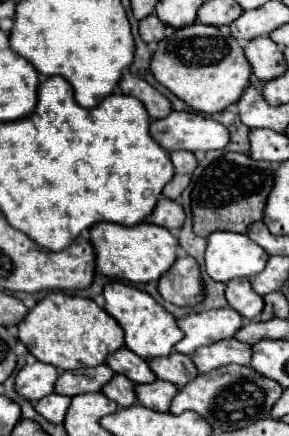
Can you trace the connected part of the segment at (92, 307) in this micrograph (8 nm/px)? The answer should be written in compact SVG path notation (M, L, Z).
M48 293L26 317L18 323L18 341L24 343L40 363L54 365L60 371L96 367L104 363L108 353L114 353L122 347L122 327L110 319L92 299L66 295L66 293Z

